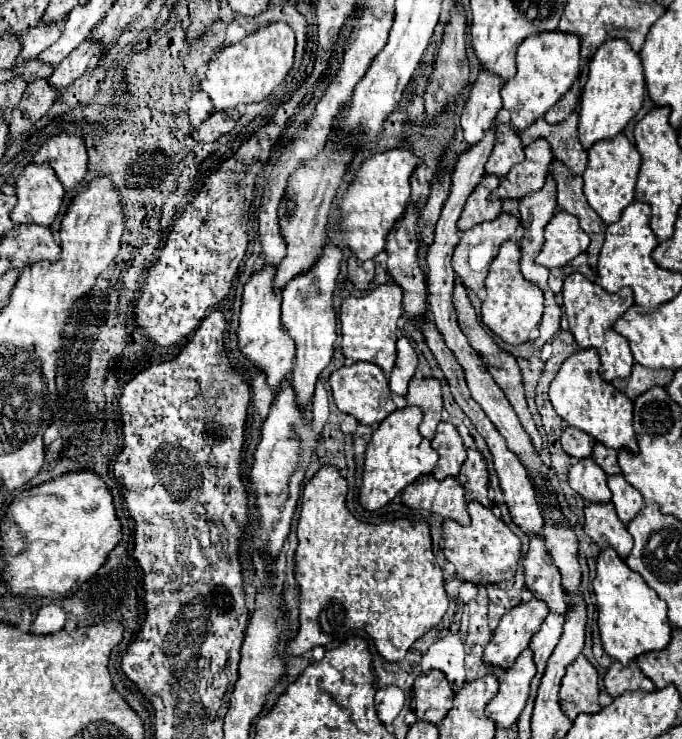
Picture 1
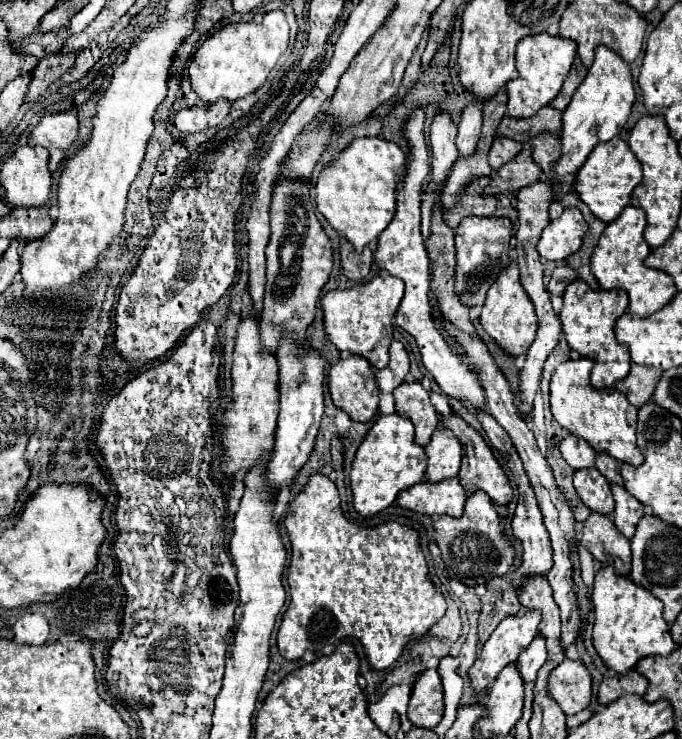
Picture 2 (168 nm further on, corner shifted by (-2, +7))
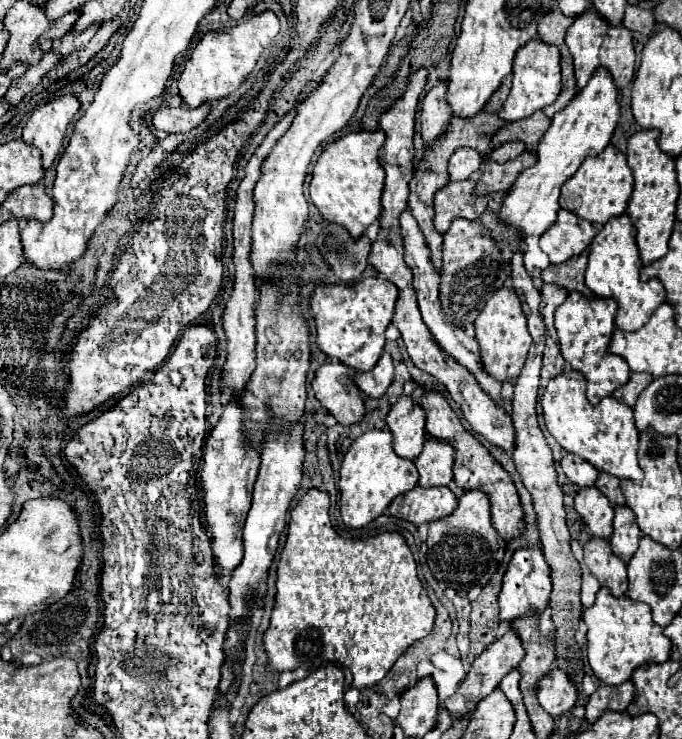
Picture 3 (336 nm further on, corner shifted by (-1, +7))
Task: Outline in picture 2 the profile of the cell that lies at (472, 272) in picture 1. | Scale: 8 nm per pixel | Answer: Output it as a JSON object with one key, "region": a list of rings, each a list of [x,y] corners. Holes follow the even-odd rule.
{"region":[[[467,217],[455,229],[455,293],[467,305],[483,305],[489,285],[495,281],[501,267],[509,265],[509,239],[513,237],[513,225],[507,217]]]}

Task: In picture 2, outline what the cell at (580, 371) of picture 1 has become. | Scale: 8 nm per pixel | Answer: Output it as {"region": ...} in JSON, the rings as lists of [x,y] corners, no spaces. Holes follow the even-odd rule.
{"region":[[[587,357],[569,359],[561,363],[551,377],[551,413],[557,419],[557,423],[565,429],[569,429],[571,435],[583,437],[591,443],[595,451],[607,451],[611,457],[641,465],[643,453],[637,447],[635,439],[635,425],[637,425],[637,407],[633,407],[623,393],[617,389],[595,389],[589,383],[591,369],[595,367],[595,361]]]}

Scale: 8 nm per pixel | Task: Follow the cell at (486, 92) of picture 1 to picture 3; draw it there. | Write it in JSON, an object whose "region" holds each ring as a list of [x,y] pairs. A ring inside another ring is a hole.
{"region":[[[458,149],[450,161],[448,161],[448,175],[450,175],[450,181],[462,181],[462,179],[470,179],[470,175],[474,171],[478,171],[482,163],[482,157],[478,151],[474,149]]]}

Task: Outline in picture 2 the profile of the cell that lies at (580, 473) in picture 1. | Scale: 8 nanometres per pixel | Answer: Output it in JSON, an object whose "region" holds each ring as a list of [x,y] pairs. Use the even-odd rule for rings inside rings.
{"region":[[[581,469],[575,471],[573,485],[583,499],[583,503],[597,513],[611,513],[613,511],[613,495],[609,481],[595,469]]]}

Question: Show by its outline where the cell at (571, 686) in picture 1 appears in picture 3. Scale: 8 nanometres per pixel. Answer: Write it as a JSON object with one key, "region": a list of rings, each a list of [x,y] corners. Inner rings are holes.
{"region":[[[556,667],[550,669],[550,673],[542,677],[542,681],[538,681],[538,703],[552,717],[558,717],[572,709],[576,699],[576,687],[570,683],[568,675],[558,671]]]}

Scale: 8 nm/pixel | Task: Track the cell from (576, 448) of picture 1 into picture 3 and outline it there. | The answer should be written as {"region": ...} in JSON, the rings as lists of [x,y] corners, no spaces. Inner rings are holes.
{"region":[[[566,453],[564,459],[560,461],[560,465],[562,465],[562,471],[566,473],[568,481],[574,483],[580,489],[592,487],[596,483],[596,479],[598,479],[596,469],[590,463],[586,463],[584,459],[576,457],[574,453]]]}

